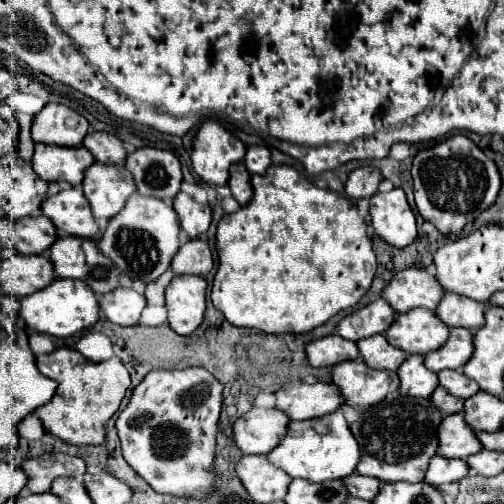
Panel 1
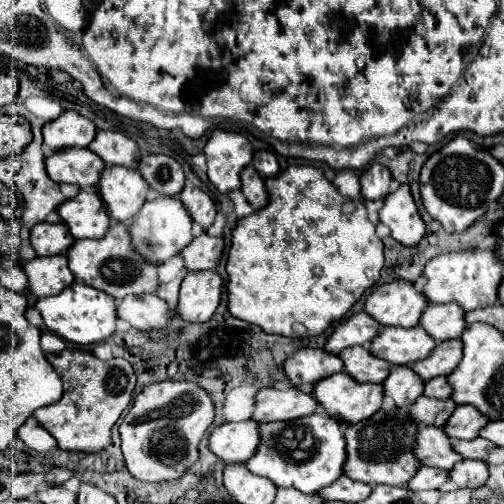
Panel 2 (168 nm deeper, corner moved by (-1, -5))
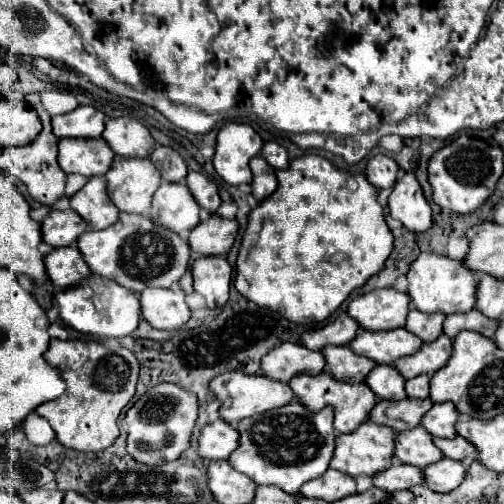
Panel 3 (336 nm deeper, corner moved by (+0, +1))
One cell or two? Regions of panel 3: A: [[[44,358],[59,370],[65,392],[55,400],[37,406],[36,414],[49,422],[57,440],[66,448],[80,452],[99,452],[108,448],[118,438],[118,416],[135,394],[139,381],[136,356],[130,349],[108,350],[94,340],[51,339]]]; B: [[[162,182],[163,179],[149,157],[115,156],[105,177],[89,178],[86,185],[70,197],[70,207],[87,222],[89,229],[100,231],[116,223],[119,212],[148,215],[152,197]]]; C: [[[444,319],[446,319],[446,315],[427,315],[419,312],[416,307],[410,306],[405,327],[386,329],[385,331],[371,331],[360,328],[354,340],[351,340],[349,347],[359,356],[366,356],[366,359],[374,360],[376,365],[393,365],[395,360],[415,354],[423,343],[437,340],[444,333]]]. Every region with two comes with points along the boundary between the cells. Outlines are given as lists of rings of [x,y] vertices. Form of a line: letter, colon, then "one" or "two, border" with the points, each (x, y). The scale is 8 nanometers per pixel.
A: one
B: two, border (105, 177), (109, 198), (119, 211)
C: two, border (405, 327), (414, 334), (423, 342)

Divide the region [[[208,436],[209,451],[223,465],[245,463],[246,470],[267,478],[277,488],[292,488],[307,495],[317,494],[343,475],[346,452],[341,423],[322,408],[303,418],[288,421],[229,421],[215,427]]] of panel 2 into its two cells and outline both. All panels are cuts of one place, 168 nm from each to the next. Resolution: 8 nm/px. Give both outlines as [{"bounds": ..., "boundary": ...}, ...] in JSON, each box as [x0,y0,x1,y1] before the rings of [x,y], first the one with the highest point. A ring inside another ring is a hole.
[{"bounds":[245,408,346,494],"boundary":[[[319,408],[313,414],[288,421],[259,423],[259,443],[245,462],[246,470],[267,478],[277,488],[292,488],[302,494],[317,494],[343,475],[346,458],[345,437],[337,418]]]},{"bounds":[208,419,259,465],"boundary":[[[251,419],[229,421],[215,427],[208,434],[209,451],[222,461],[223,465],[243,464],[255,454],[259,443],[259,423]]]}]

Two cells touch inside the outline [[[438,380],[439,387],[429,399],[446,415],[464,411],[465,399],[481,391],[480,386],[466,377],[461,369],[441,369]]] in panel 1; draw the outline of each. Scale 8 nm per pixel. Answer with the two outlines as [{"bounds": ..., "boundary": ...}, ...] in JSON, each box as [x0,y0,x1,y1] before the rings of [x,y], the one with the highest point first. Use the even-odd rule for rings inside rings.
[{"bounds":[438,369,481,399],"boundary":[[[441,369],[438,372],[439,386],[456,397],[468,399],[481,391],[475,381],[464,375],[461,369]]]},{"bounds":[429,386,465,415],"boundary":[[[441,386],[435,389],[429,399],[434,402],[437,409],[442,410],[446,415],[464,411],[465,399],[454,396],[454,394],[446,391]]]}]

